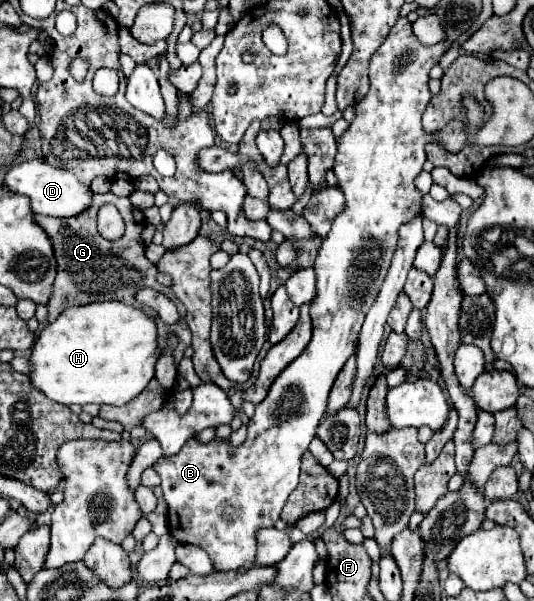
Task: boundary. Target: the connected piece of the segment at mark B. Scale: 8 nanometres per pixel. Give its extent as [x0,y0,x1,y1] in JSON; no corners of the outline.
[152,19,446,571]

